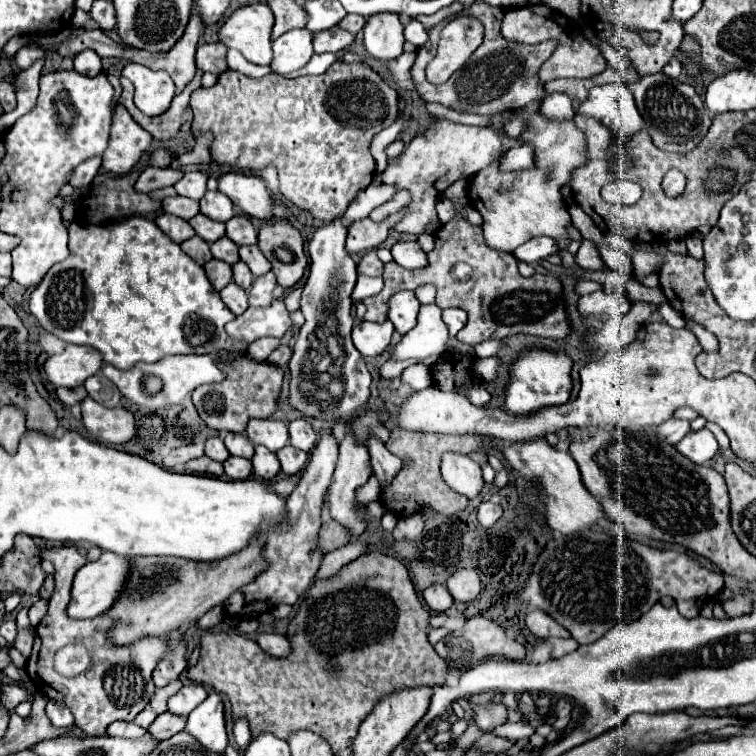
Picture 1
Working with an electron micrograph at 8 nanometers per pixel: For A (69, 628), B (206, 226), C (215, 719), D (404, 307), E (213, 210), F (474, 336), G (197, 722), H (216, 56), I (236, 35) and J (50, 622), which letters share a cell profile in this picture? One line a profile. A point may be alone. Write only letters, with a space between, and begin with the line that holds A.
A J
B
C G
D
E
F
H
I

